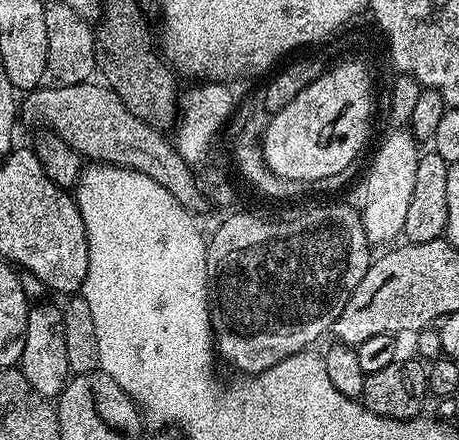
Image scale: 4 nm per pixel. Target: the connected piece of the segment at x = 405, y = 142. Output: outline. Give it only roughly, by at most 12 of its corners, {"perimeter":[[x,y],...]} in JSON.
{"perimeter":[[408,129],[380,143],[360,220],[369,244],[401,238],[421,152]]}

